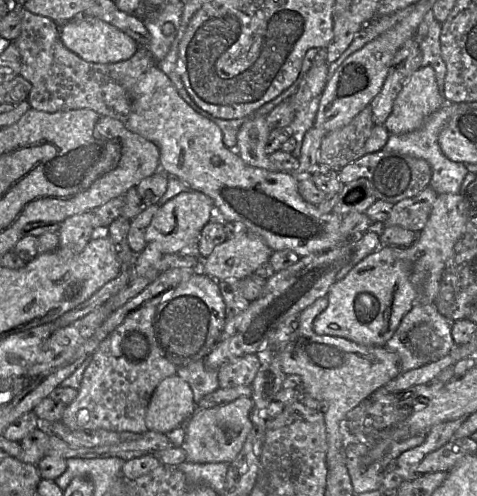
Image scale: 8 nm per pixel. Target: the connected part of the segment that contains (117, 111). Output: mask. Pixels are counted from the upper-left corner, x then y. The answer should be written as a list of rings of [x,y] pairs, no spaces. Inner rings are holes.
[[[15,3],[12,9],[17,10],[21,18],[21,33],[14,43],[21,56],[20,75],[31,83],[27,99],[31,108],[48,113],[86,108],[126,124],[131,112],[135,85],[149,68],[156,65],[151,52],[140,46],[130,59],[124,61],[109,64],[87,62],[64,46],[60,38],[59,23],[31,13],[24,4]]]

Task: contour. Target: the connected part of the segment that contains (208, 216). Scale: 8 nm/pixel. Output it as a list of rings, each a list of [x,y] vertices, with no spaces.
[[[190,189],[178,194],[159,207],[146,229],[146,243],[157,243],[162,255],[195,251],[202,229],[213,218],[215,218],[213,200],[204,193]]]

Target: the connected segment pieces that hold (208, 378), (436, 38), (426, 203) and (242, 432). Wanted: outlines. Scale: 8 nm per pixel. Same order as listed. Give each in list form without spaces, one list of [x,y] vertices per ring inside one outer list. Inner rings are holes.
[[[203,359],[178,368],[176,375],[190,385],[195,403],[219,389],[218,370],[206,368]]]
[[[436,19],[429,26],[427,35],[420,41],[422,66],[431,66],[436,73],[436,81],[440,94],[444,97],[444,81],[447,72],[446,63],[441,55],[440,34],[442,23]]]
[[[429,186],[417,195],[394,204],[384,227],[400,226],[419,233],[425,226],[438,194]]]
[[[241,397],[220,407],[196,410],[185,423],[187,462],[191,463],[231,463],[240,453],[251,431],[250,413],[253,402],[249,397]]]

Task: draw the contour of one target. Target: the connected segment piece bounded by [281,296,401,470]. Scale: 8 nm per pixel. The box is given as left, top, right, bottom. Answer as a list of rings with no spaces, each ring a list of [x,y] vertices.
[[[321,297],[299,314],[297,326],[283,351],[281,368],[286,376],[299,375],[302,378],[301,389],[323,403],[328,444],[326,462],[330,470],[341,462],[347,443],[348,412],[396,378],[401,370],[398,356],[386,347],[365,346],[341,337],[316,334],[313,322],[327,305],[327,297]]]

